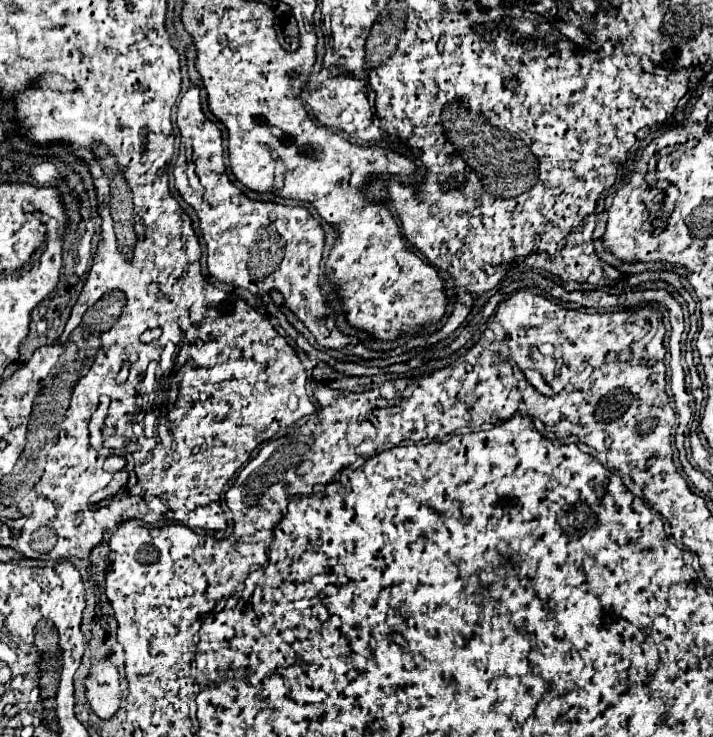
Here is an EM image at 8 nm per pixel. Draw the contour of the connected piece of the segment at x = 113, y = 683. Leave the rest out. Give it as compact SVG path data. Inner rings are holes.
M98 664L86 678L86 696L100 718L110 718L120 706L118 670L112 664Z

